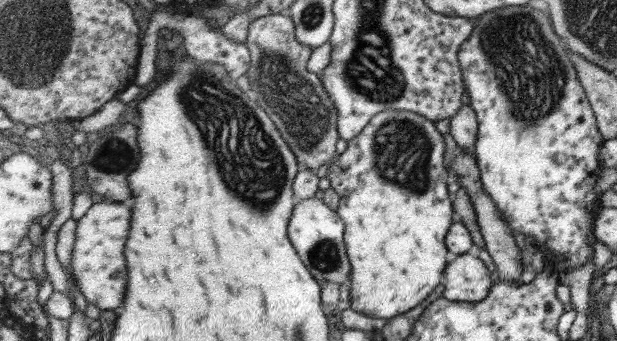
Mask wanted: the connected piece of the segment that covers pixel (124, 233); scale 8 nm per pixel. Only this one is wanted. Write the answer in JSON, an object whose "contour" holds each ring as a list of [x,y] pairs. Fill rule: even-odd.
{"contour":[[[120,202],[94,203],[86,216],[77,221],[77,229],[71,251],[70,266],[72,280],[76,279],[88,303],[104,310],[116,310],[124,306],[128,278],[124,278],[124,270],[128,272],[126,260],[126,240],[132,228],[132,210]]]}

